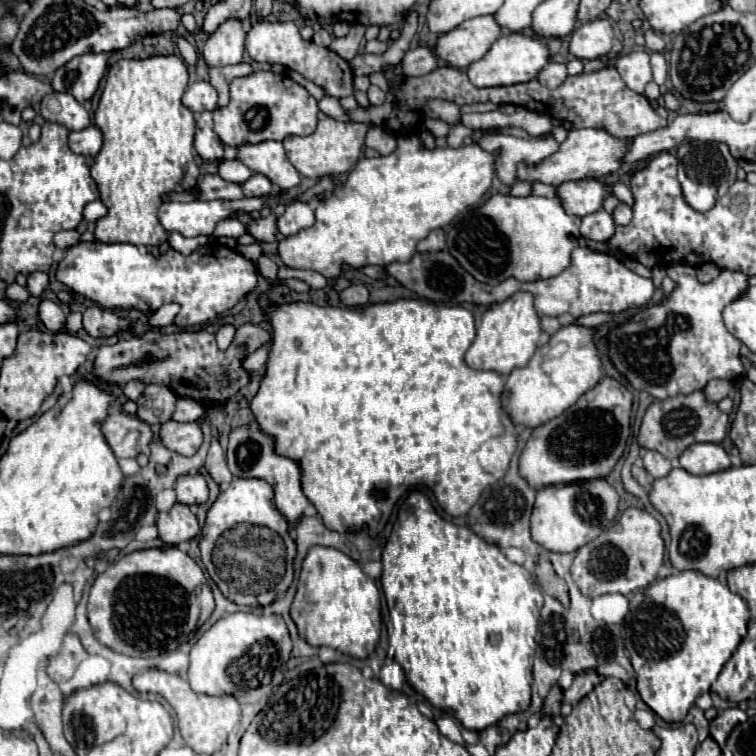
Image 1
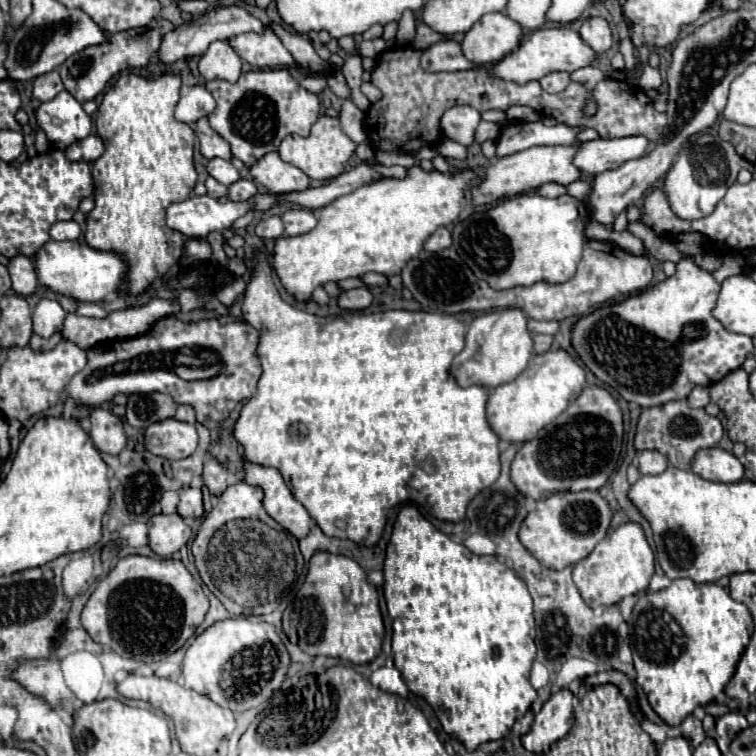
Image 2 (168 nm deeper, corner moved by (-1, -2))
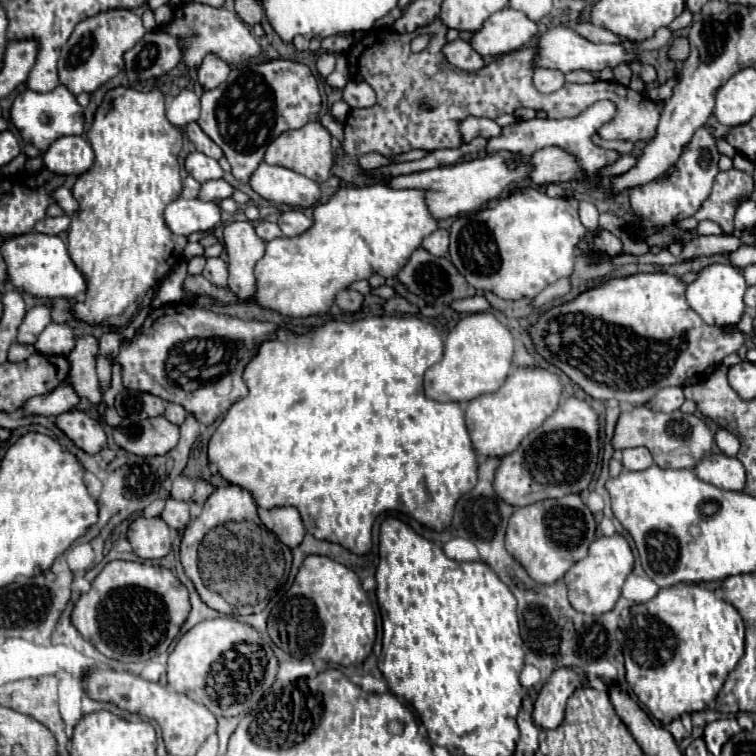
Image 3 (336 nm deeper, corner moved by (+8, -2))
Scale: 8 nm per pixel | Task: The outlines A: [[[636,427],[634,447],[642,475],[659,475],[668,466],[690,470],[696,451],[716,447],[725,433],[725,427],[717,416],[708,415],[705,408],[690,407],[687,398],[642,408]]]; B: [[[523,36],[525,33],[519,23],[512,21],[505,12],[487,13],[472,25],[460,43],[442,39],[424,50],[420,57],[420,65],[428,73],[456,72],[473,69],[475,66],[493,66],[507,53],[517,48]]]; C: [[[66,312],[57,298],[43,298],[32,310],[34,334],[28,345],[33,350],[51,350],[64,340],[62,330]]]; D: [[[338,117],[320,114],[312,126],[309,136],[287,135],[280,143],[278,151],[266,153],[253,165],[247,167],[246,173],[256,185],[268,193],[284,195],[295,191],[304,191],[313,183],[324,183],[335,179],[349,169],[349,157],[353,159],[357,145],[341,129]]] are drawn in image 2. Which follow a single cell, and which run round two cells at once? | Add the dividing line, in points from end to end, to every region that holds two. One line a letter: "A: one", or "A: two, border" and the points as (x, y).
A: two, border (638, 452), (643, 449), (658, 450), (670, 465)
B: two, border (460, 43), (461, 52), (475, 65)
C: two, border (61, 332), (54, 332), (48, 337), (34, 334)
D: two, border (278, 151), (278, 154), (284, 160), (298, 167), (313, 182)

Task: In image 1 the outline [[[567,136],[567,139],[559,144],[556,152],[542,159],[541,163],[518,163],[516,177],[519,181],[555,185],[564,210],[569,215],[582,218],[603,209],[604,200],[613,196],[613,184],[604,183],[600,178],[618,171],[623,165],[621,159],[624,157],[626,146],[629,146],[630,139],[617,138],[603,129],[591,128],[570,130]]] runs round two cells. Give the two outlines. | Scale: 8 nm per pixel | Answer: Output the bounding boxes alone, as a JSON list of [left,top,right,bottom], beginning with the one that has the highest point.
[[516,129,629,188],[557,179,613,218]]

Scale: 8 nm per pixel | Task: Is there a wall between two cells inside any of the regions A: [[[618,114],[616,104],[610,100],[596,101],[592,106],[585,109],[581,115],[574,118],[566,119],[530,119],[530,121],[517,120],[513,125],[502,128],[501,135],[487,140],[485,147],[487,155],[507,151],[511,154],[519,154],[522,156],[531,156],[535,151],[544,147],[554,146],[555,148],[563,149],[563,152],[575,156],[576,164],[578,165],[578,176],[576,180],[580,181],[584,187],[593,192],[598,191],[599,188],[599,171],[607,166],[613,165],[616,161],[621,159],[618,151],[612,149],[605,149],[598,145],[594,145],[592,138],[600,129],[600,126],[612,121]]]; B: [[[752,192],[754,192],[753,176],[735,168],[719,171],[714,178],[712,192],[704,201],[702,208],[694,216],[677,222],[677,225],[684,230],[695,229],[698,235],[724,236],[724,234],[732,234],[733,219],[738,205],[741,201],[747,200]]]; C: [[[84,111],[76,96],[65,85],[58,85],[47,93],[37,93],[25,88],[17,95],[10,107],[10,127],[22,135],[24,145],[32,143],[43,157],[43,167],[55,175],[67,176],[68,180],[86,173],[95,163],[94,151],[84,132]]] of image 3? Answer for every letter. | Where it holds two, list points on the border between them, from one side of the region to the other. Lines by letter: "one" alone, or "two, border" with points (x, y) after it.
A: one
B: two, border (694, 228), (702, 220), (708, 219), (713, 220), (725, 233)
C: two, border (83, 135), (59, 136), (45, 151), (40, 153)

